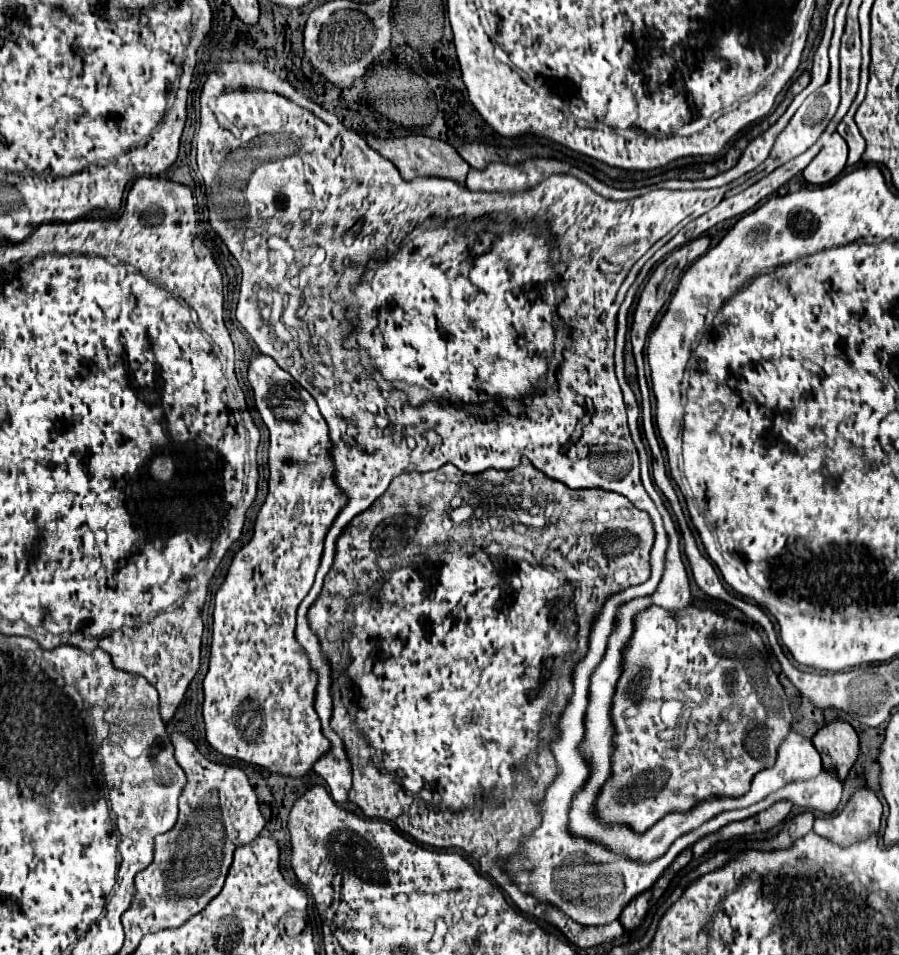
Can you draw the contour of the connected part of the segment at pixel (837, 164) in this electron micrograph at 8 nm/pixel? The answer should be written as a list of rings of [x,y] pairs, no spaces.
[[[833,133],[829,143],[821,149],[821,153],[803,169],[803,177],[811,185],[827,185],[833,181],[847,161],[847,143],[839,133]]]

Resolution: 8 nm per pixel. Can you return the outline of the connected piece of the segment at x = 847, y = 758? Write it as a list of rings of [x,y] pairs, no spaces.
[[[835,719],[813,735],[813,745],[819,751],[823,765],[827,769],[837,769],[837,775],[845,779],[859,753],[859,739],[855,729],[847,721]]]

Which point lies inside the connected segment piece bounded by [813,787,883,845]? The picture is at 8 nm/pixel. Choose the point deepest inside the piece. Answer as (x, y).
(860, 817)

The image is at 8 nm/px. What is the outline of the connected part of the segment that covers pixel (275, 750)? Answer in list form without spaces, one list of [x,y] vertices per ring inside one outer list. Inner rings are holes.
[[[257,355],[251,361],[247,379],[253,387],[257,409],[271,435],[269,495],[257,515],[251,541],[233,557],[225,583],[215,595],[211,659],[203,681],[203,719],[209,745],[225,757],[261,765],[281,775],[303,777],[313,767],[313,761],[329,749],[329,741],[323,737],[319,717],[313,709],[317,675],[309,667],[305,651],[297,647],[295,613],[313,585],[325,529],[329,529],[333,517],[337,517],[341,505],[345,505],[345,495],[331,479],[329,429],[315,399],[267,355]]]

